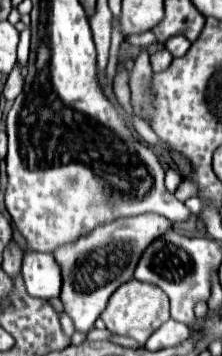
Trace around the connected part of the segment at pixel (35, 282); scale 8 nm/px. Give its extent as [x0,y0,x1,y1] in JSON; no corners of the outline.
[22,251,62,299]

